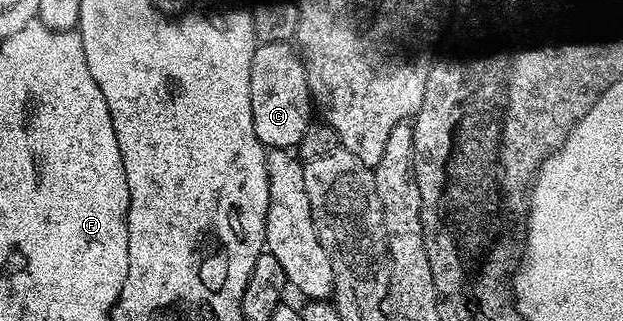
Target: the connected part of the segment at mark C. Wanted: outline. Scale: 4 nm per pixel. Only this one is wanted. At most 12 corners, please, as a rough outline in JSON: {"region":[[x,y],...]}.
{"region":[[290,43],[256,47],[253,130],[291,150],[313,123],[305,66]]}

